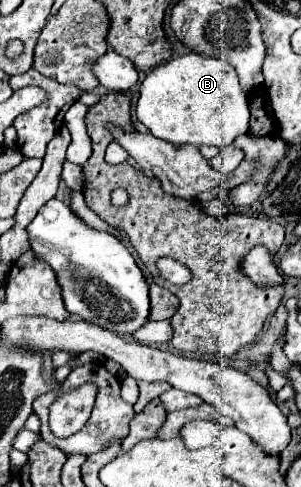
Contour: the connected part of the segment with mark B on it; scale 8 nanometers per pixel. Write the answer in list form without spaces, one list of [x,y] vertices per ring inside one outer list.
[[[189,52],[185,56],[167,60],[155,66],[139,86],[139,102],[137,102],[137,120],[149,128],[149,132],[157,138],[165,138],[173,146],[193,144],[193,146],[217,146],[223,148],[231,144],[237,136],[247,134],[249,130],[249,102],[239,86],[239,78],[235,68],[219,58],[203,58],[201,54]]]

